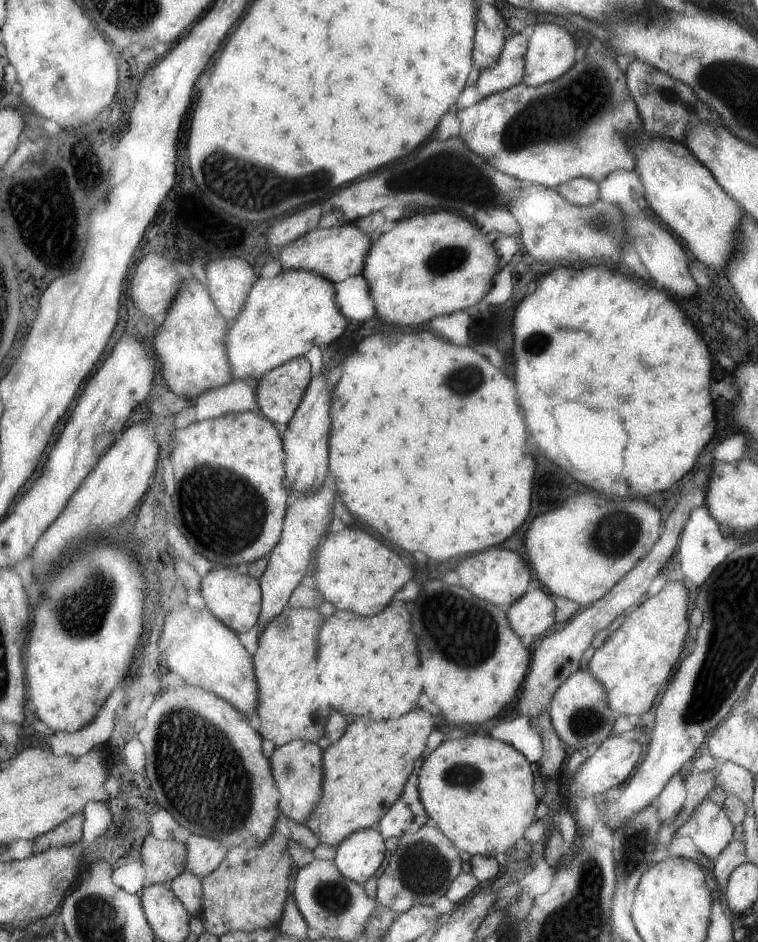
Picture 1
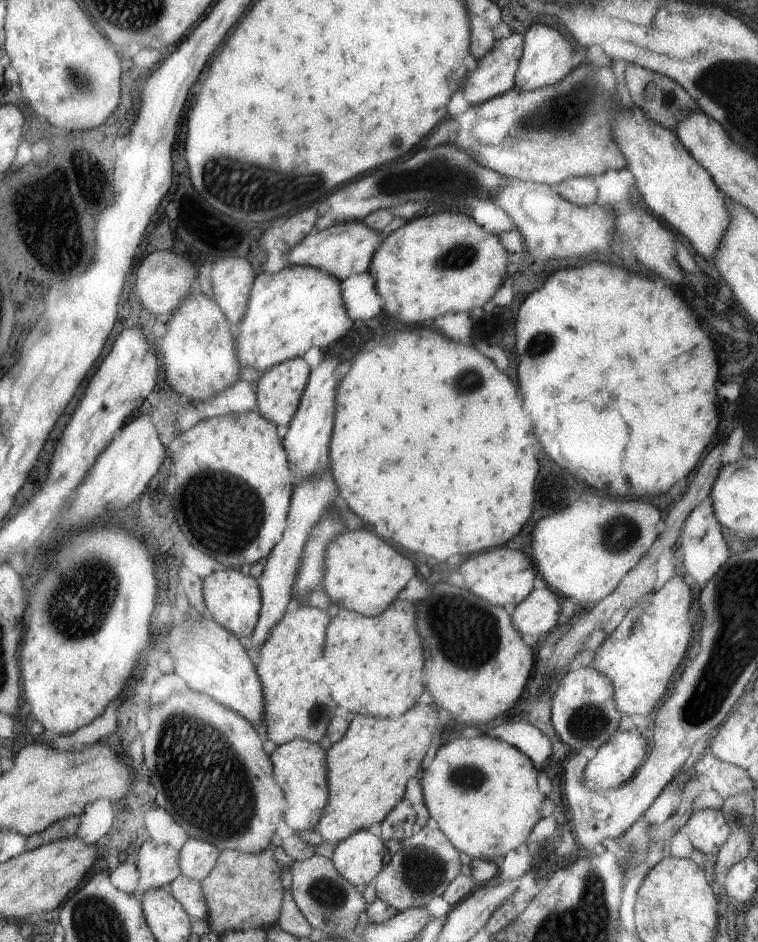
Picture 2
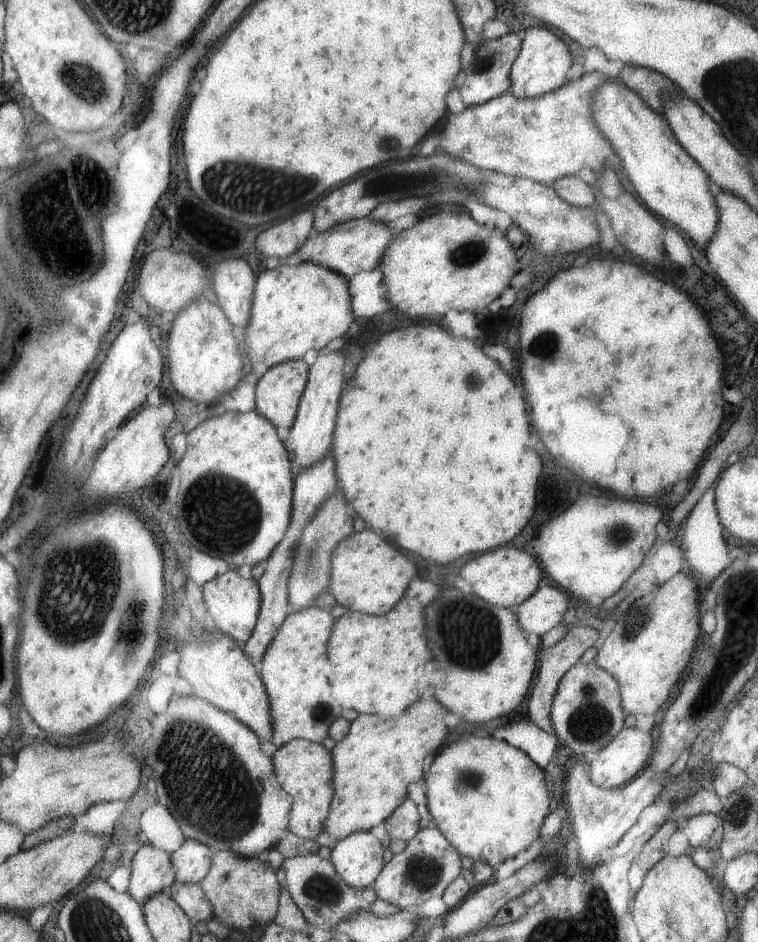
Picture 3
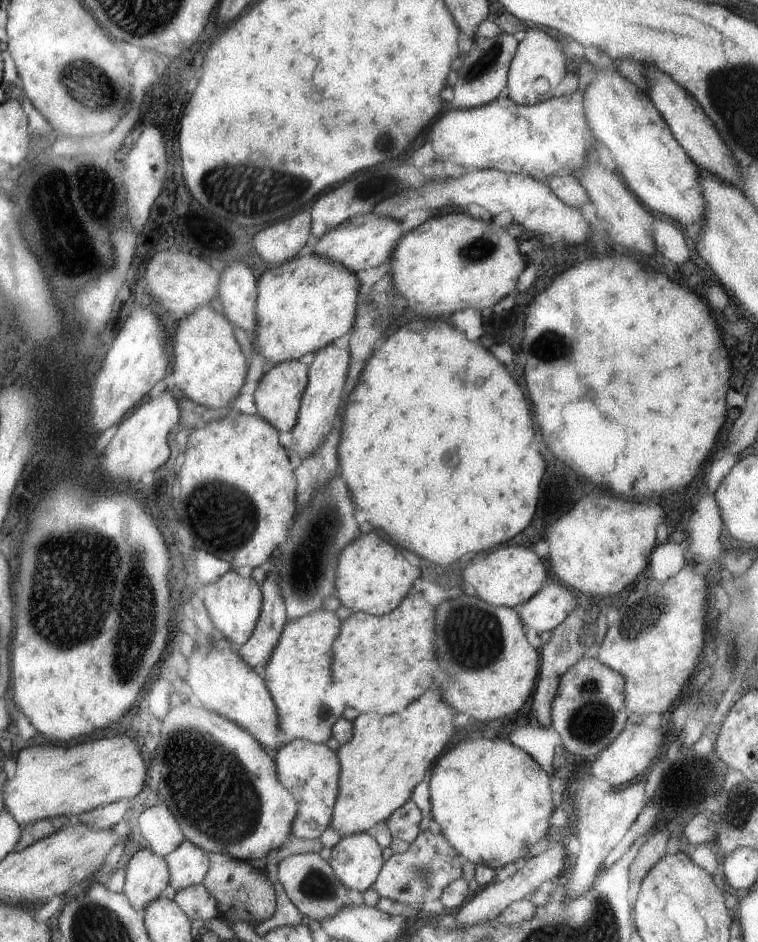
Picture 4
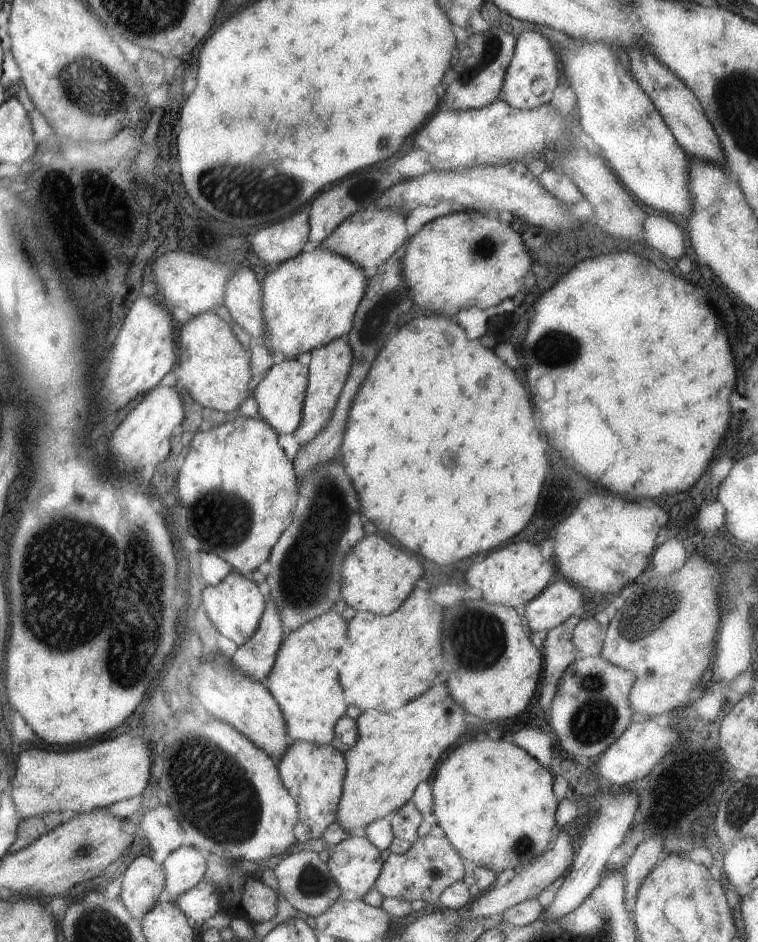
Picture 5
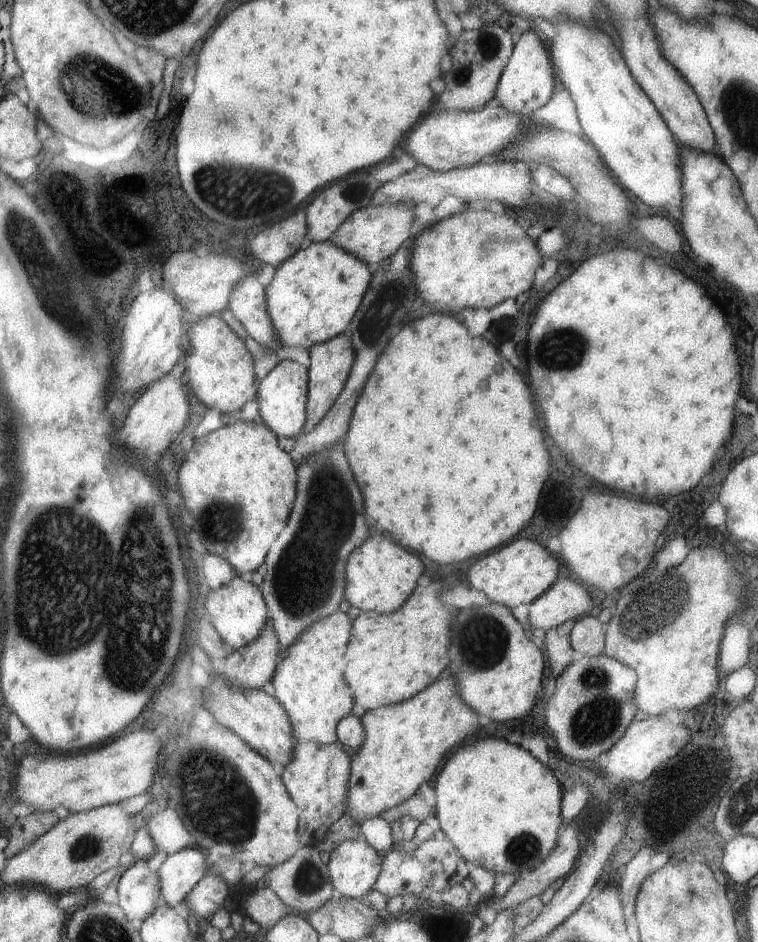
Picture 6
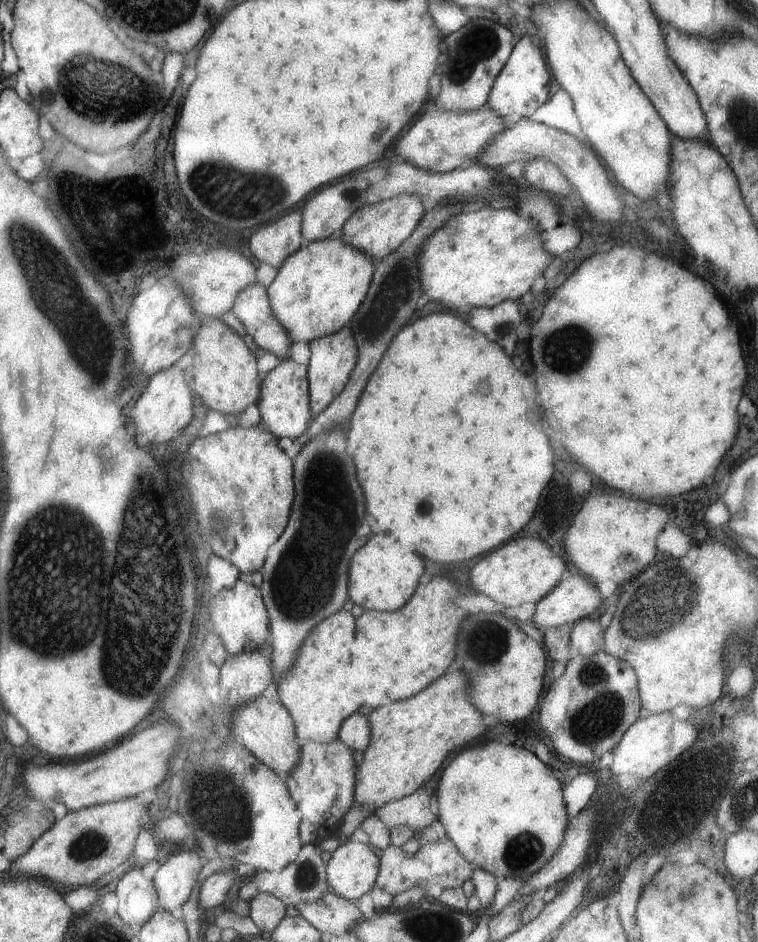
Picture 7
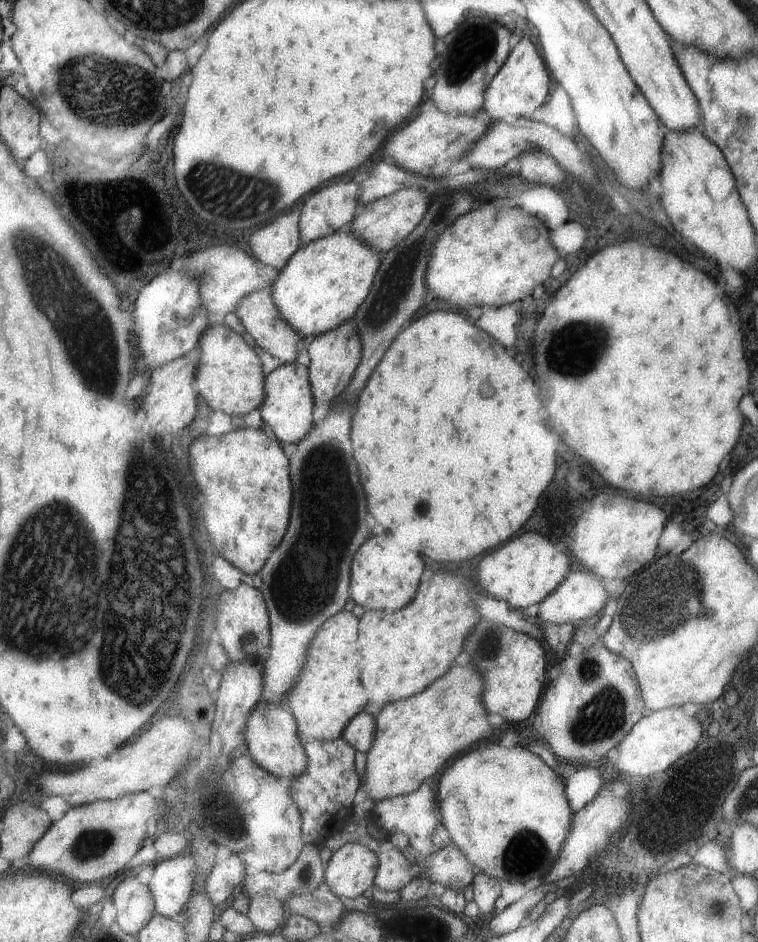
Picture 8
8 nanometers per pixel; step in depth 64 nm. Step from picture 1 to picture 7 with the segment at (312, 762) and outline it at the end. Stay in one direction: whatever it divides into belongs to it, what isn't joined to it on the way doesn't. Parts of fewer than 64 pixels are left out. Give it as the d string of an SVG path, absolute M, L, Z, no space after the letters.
M343 740L335 744L319 744L319 742L301 742L303 756L299 768L287 774L287 784L291 794L295 796L299 810L303 812L303 826L301 838L303 844L323 844L329 838L339 836L343 816L355 804L355 788L357 788L357 762L353 748L347 746Z

